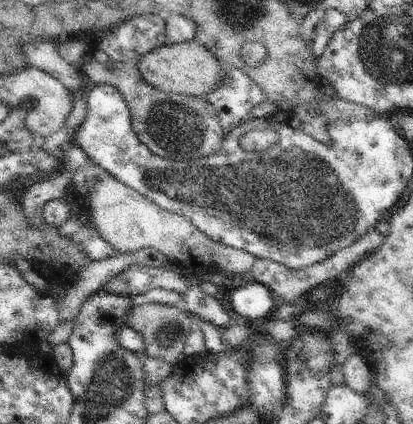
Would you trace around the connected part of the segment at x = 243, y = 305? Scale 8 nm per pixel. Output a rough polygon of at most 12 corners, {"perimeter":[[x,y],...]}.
{"perimeter":[[250,279],[232,290],[233,311],[256,321],[278,300]]}

